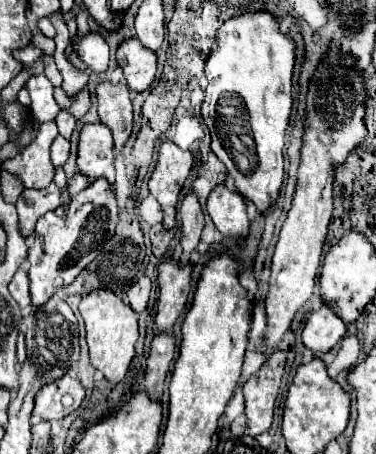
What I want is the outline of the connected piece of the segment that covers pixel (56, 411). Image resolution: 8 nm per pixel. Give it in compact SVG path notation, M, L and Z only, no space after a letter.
M64 373L62 377L54 379L50 385L44 385L38 391L34 401L34 415L40 419L56 421L80 407L84 399L84 387L78 379Z

